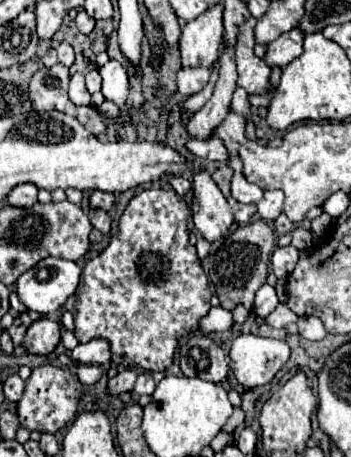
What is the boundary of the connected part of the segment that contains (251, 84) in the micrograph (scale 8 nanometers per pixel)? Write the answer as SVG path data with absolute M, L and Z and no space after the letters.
M250 17L240 25L236 41L236 67L238 67L238 85L246 89L248 95L262 95L270 87L270 67L254 55L254 27L256 19Z

